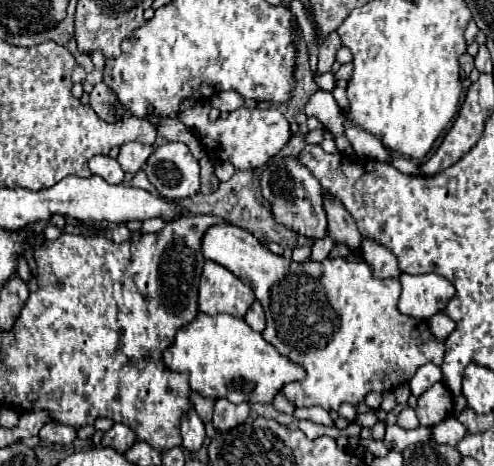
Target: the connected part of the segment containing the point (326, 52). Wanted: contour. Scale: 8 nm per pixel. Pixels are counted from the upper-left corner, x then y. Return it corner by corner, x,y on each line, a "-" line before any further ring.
331,32
319,46
319,64
315,74
325,74
331,72
331,66
335,62
335,52
341,48
341,40
337,32

